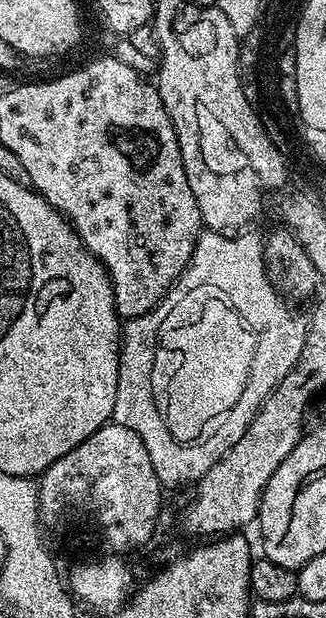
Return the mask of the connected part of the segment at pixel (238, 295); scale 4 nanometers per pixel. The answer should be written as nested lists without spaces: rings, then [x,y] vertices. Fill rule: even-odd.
[[[203,230],[190,263],[182,270],[178,282],[166,292],[157,307],[129,320],[120,331],[113,422],[132,429],[142,438],[144,449],[148,449],[148,457],[152,457],[152,469],[156,469],[156,477],[166,489],[178,487],[181,483],[197,484],[204,473],[208,473],[208,469],[212,469],[212,465],[216,465],[216,461],[220,461],[224,453],[228,453],[228,449],[232,449],[232,445],[236,445],[236,441],[244,437],[248,425],[262,408],[263,401],[269,397],[272,389],[276,389],[276,385],[280,385],[280,381],[284,381],[304,349],[307,320],[303,316],[301,319],[289,307],[291,304],[270,282],[270,277],[266,274],[263,236],[246,234]],[[201,287],[209,287],[221,293],[226,302],[233,305],[236,313],[240,313],[240,317],[256,337],[256,353],[244,393],[240,393],[240,401],[236,401],[236,406],[228,413],[226,437],[220,437],[220,433],[216,433],[216,443],[184,447],[175,445],[174,439],[168,437],[166,427],[170,427],[170,423],[166,423],[162,403],[158,403],[158,391],[154,391],[154,383],[162,379],[162,367],[158,367],[158,347],[154,347],[154,343],[158,343],[158,335],[154,335],[154,330],[158,323],[162,323],[162,318],[177,307],[181,299]]]

